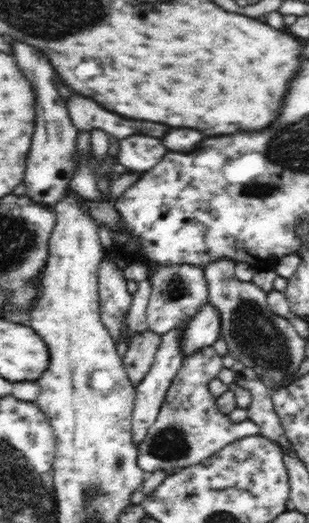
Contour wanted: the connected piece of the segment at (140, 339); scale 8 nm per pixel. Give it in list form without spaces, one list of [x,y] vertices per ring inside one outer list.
[[[149,330],[142,333],[132,333],[122,363],[133,386],[136,387],[151,370],[160,342],[161,335]]]

